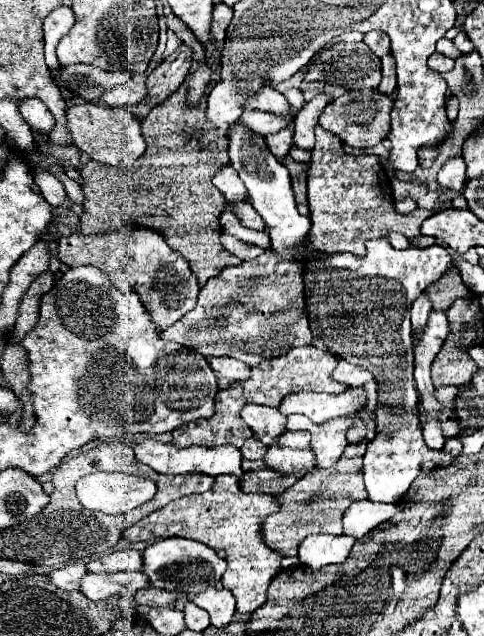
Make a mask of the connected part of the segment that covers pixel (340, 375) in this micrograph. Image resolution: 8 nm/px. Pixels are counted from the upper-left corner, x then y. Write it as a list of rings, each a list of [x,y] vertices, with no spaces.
[[[339,360],[339,366],[335,368],[333,378],[343,384],[349,384],[349,386],[363,386],[367,380],[373,378],[373,374],[369,370],[363,370],[359,366],[349,364],[347,360]]]

